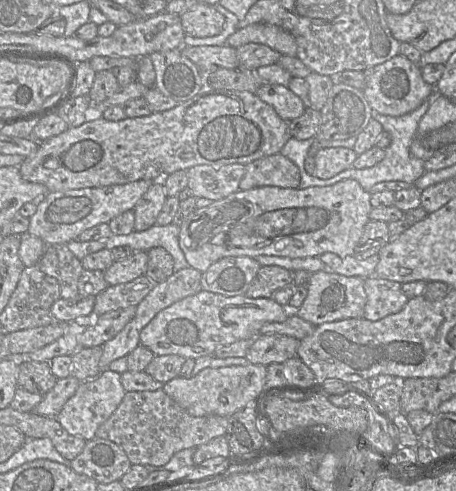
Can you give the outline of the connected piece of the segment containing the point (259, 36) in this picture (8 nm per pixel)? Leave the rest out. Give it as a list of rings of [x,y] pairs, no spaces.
[[[251,24],[237,29],[228,37],[224,45],[238,48],[249,43],[266,45],[282,56],[297,55],[294,37],[288,31],[271,24]]]

